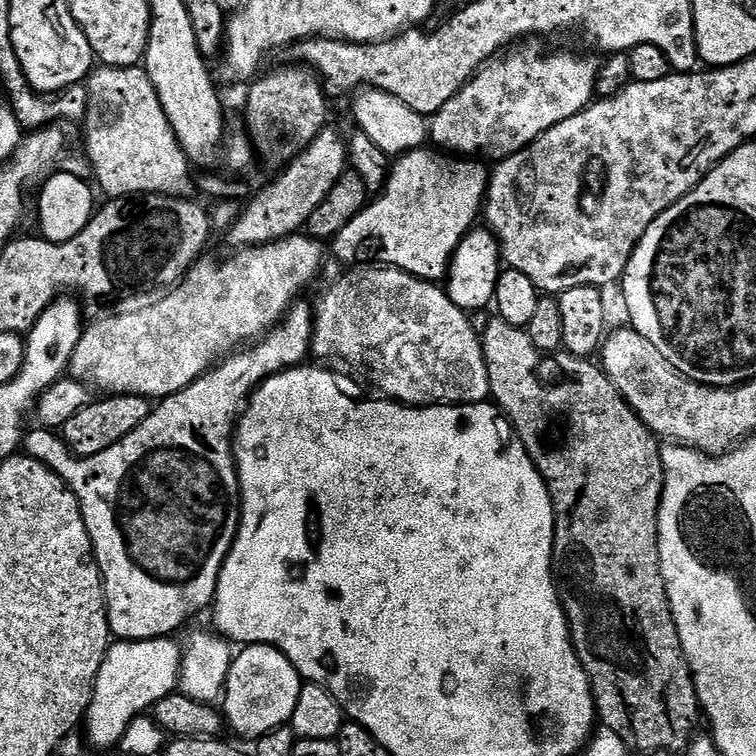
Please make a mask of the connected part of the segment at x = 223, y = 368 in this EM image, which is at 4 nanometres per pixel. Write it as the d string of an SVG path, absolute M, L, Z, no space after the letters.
M293 303L284 314L283 320L275 328L269 328L263 336L259 337L247 350L237 350L231 356L220 361L215 368L204 373L203 376L181 390L177 396L165 396L153 407L151 414L122 442L110 446L110 450L102 450L93 456L78 456L73 454L68 445L55 431L33 427L25 435L22 448L32 459L45 464L54 474L58 474L68 484L68 489L76 495L82 510L82 518L86 522L86 530L92 539L92 548L96 552L96 564L100 568L100 577L104 580L104 602L108 605L108 626L113 637L120 640L159 640L171 637L191 616L196 616L204 607L211 605L216 599L216 589L220 586L220 571L240 531L240 476L236 473L236 458L234 455L234 429L250 403L250 397L261 383L269 376L283 372L285 368L295 368L309 359L312 350L312 321L314 308L311 303Z

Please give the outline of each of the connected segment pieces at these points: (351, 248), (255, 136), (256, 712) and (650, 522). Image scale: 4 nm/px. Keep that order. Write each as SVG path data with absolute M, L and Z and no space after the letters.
M413 150L404 153L403 156L399 157L392 165L392 173L388 175L388 183L384 185L383 192L379 193L361 212L358 214L358 218L354 218L354 222L350 222L350 226L346 226L346 230L342 230L336 237L331 241L330 247L332 252L341 260L342 263L348 264L344 266L352 266L357 263L356 260L363 252L384 252L383 263L390 268L401 268L403 272L409 272L411 276L417 276L420 280L431 280L433 282L440 282L449 275L449 264L452 261L452 256L456 252L456 248L464 237L468 235L474 228L476 223L476 215L481 215L482 209L486 203L486 197L488 194L488 182L490 179L489 169L483 168L480 165L481 161L476 158L457 158L452 154L445 154L440 150Z
M307 66L292 67L296 68L276 68L268 73L265 71L259 78L251 81L252 89L248 92L246 128L254 141L255 151L259 155L261 152L272 164L283 165L289 155L287 146L280 142L283 136L297 140L300 146L306 146L330 124L327 100L329 97L319 76Z
M250 644L233 655L232 665L222 693L222 715L229 729L233 728L244 740L255 742L275 728L285 727L298 706L302 687L299 670L279 648L270 644Z
M499 318L489 319L486 330L482 333L486 370L490 378L490 396L497 408L510 423L516 427L519 443L528 451L529 458L544 478L544 485L552 499L552 509L556 515L556 537L552 539L552 558L559 583L562 585L564 614L568 618L568 627L572 633L572 645L576 648L576 657L583 664L588 681L592 687L592 696L596 700L596 714L599 723L614 730L618 738L635 752L680 752L687 749L697 731L696 723L702 720L700 696L696 693L696 678L692 675L680 635L674 622L672 607L668 601L666 582L662 578L660 565L660 499L664 493L664 463L662 462L662 444L655 432L641 422L632 407L624 401L623 394L612 385L612 379L604 373L599 363L582 356L572 356L569 352L555 354L539 352L530 342L530 334L518 326Z

